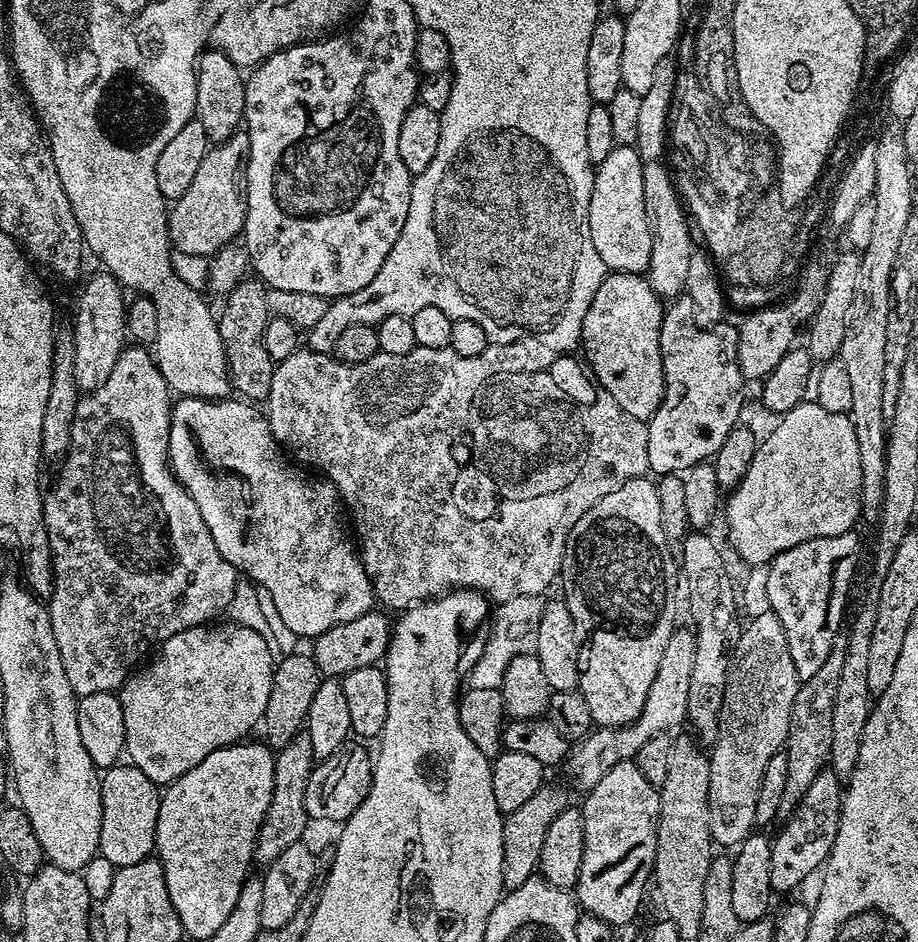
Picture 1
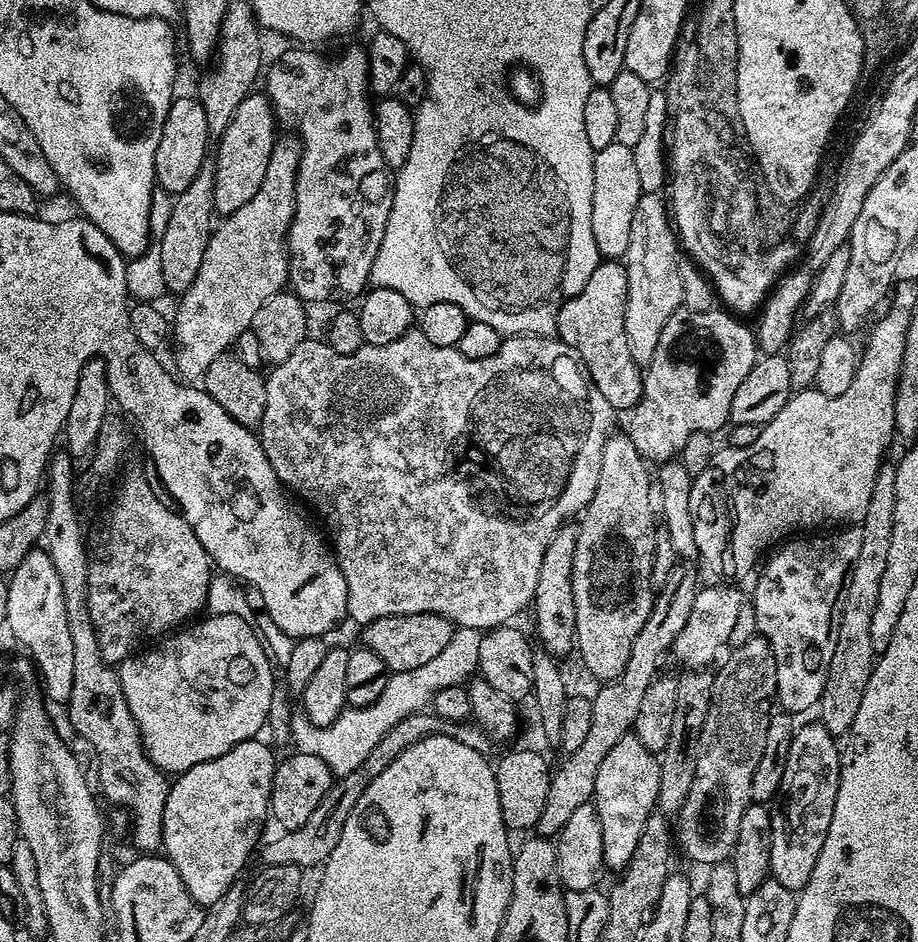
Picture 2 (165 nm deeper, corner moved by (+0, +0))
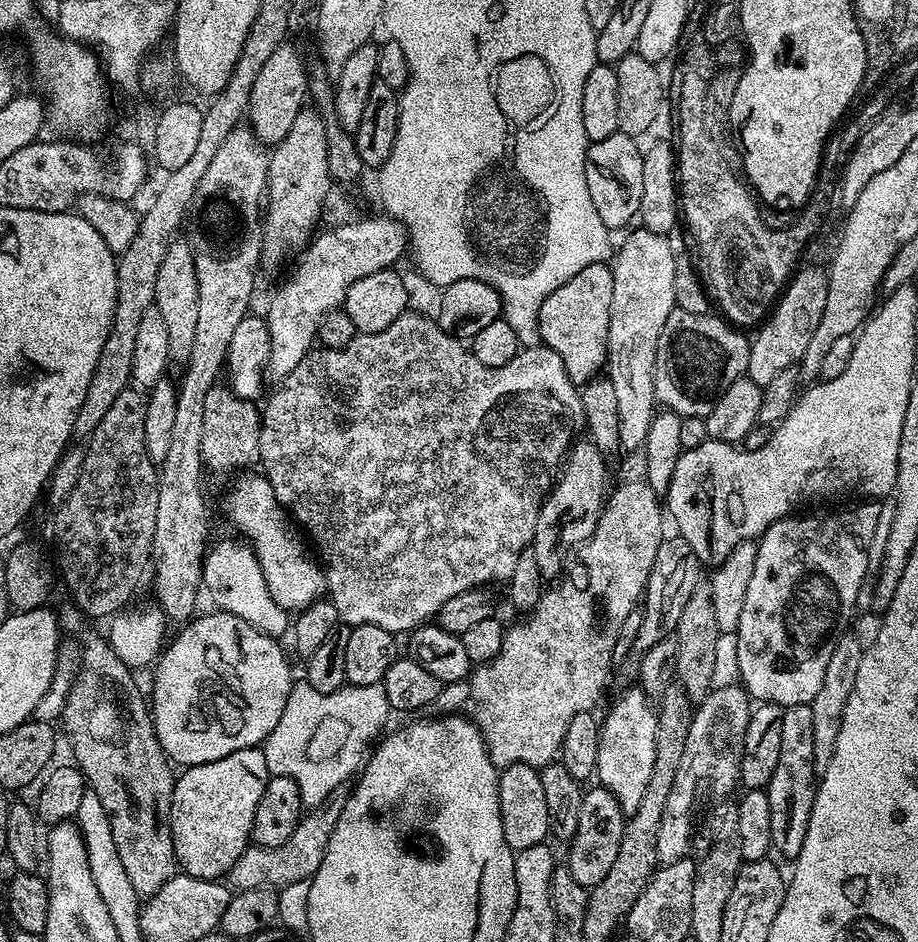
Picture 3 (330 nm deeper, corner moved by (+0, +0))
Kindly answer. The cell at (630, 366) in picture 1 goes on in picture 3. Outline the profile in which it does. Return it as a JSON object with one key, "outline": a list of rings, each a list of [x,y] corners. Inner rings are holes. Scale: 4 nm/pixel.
{"outline":[[[607,263],[591,264],[586,270],[578,270],[570,282],[562,282],[546,302],[542,302],[542,310],[538,310],[536,328],[540,331],[543,347],[554,350],[558,358],[562,358],[562,366],[566,374],[578,386],[583,386],[596,379],[598,373],[605,367],[608,358],[608,331],[610,330],[610,294],[614,294],[614,278],[611,267]]]}

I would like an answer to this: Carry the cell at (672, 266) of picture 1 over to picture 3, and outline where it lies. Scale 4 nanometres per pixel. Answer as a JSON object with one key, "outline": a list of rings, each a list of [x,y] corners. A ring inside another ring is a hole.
{"outline":[[[637,227],[637,232],[629,231],[624,241],[619,241],[610,267],[614,278],[614,294],[610,294],[610,330],[608,331],[608,358],[606,375],[614,386],[618,398],[618,438],[623,451],[632,452],[643,449],[644,439],[650,430],[650,422],[658,408],[656,391],[654,390],[654,370],[658,354],[658,338],[662,334],[662,326],[666,326],[666,318],[676,308],[674,302],[674,266],[677,249],[672,249],[667,235],[651,232],[649,228]]]}

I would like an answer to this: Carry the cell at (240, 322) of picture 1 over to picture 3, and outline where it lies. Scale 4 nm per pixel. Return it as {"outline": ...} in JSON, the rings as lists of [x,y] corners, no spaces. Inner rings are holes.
{"outline":[[[217,386],[206,394],[206,402],[202,402],[202,442],[200,443],[200,458],[205,469],[221,468],[228,472],[237,464],[240,470],[244,470],[247,464],[256,464],[260,459],[260,422],[262,412],[255,403],[246,398],[238,398],[231,387]]]}

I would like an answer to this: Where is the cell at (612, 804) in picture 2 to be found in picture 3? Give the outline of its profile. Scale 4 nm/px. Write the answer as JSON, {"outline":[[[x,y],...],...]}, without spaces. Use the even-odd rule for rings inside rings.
{"outline":[[[638,686],[628,688],[608,708],[608,713],[602,716],[600,737],[598,738],[598,762],[596,763],[595,779],[599,787],[610,790],[614,798],[618,798],[618,806],[624,811],[625,817],[632,816],[634,810],[642,802],[647,784],[650,783],[650,773],[654,766],[654,730],[656,729],[656,708],[649,696]]]}

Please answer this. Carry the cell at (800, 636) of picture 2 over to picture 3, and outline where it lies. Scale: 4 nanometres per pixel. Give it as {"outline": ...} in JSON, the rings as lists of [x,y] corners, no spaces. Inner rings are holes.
{"outline":[[[860,502],[857,508],[848,508],[845,512],[832,512],[829,516],[796,516],[800,514],[789,514],[784,517],[784,519],[774,522],[768,529],[764,531],[758,537],[758,543],[756,546],[756,557],[754,558],[754,570],[751,571],[750,584],[746,589],[745,601],[742,603],[742,614],[740,619],[738,619],[737,628],[735,631],[736,641],[738,642],[738,670],[740,671],[739,683],[742,685],[745,692],[748,693],[749,697],[756,702],[767,702],[769,704],[779,704],[781,706],[787,706],[790,704],[811,704],[814,694],[818,694],[818,690],[822,687],[822,678],[826,675],[826,662],[830,662],[830,654],[834,654],[834,646],[838,642],[840,636],[845,635],[846,629],[844,628],[848,624],[848,619],[852,616],[852,611],[856,608],[856,599],[860,596],[860,587],[864,584],[864,575],[868,572],[868,551],[872,548],[872,539],[877,536],[882,528],[882,520],[880,524],[880,508],[879,503],[876,502]]]}

